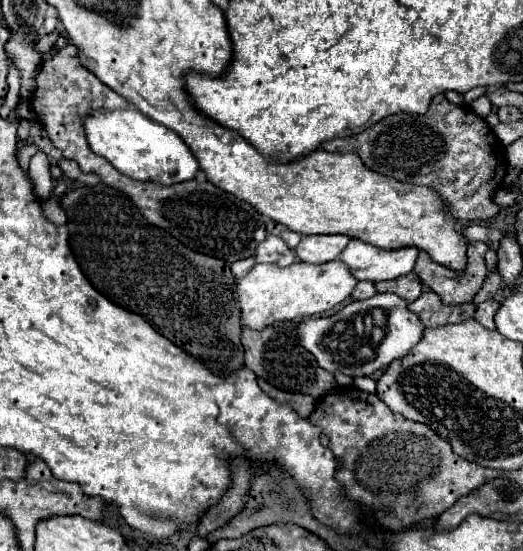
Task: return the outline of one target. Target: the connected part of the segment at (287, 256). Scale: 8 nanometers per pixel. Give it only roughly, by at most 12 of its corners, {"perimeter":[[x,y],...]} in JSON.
{"perimeter":[[270,234],[258,244],[256,262],[284,268],[296,262],[296,252]]}

